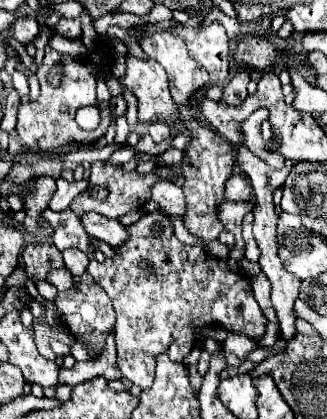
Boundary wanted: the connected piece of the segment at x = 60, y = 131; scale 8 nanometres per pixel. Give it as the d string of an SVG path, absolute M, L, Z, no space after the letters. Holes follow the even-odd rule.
M99 42L97 44L97 50L85 58L73 58L73 56L63 56L63 54L57 54L53 48L45 48L45 54L47 58L43 58L43 62L39 64L37 68L37 78L39 78L39 84L41 84L41 94L37 98L37 102L25 102L19 106L19 112L17 112L17 132L21 136L21 142L31 150L31 152L41 152L41 154L49 154L69 142L93 142L101 136L105 136L107 132L107 124L109 124L109 108L101 108L101 102L97 100L97 94L95 94L95 70L97 68L105 68L107 62L103 60L101 54L105 50L105 44ZM55 64L61 64L63 66L63 74L61 74L61 84L59 88L53 88L49 84L49 70L51 66ZM81 106L99 106L99 112L101 112L101 122L97 126L97 130L93 132L85 132L85 130L79 130L77 122L75 122L75 112L81 108Z

